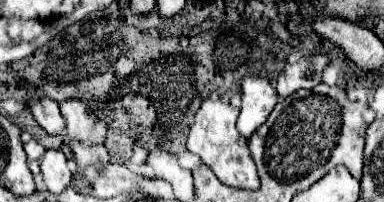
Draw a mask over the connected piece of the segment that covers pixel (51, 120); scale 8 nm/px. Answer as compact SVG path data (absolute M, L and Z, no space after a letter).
M28 99L26 105L30 107L34 119L40 123L42 129L46 129L46 133L56 133L58 129L62 129L66 123L60 115L60 109L58 109L58 103L56 101L50 101L50 99Z

